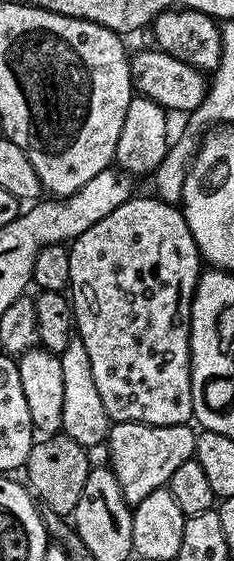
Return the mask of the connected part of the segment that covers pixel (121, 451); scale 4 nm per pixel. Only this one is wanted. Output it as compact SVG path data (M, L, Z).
M115 423L106 440L105 447L111 450L109 466L117 477L121 493L136 502L145 501L149 493L167 486L169 477L184 461L195 457L194 426L181 425L145 425L144 423Z

